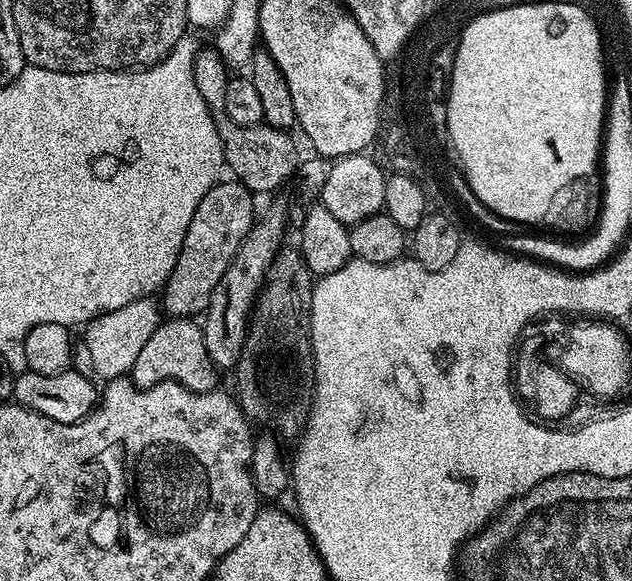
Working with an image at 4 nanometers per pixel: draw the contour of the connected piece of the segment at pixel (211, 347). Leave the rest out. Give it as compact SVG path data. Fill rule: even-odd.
M268 213L262 217L253 224L242 247L238 247L238 255L234 255L226 275L222 275L218 287L214 287L210 303L202 317L204 346L212 364L220 371L235 370L248 334L248 318L252 316L252 304L260 294L260 287L264 284L270 263L282 248L280 240L284 237L284 229L286 230L285 214Z

